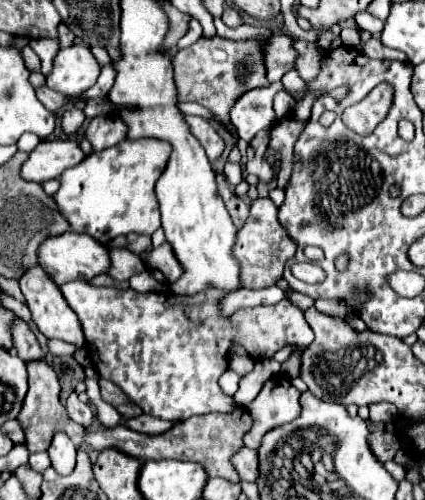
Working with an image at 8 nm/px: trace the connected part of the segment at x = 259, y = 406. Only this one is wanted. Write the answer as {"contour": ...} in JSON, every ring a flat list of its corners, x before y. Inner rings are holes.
{"contour":[[285,375,271,377,261,393,247,405,253,415,253,431,245,435,245,447,259,451,261,439,267,431,293,421,301,413,299,395,301,393]]}

